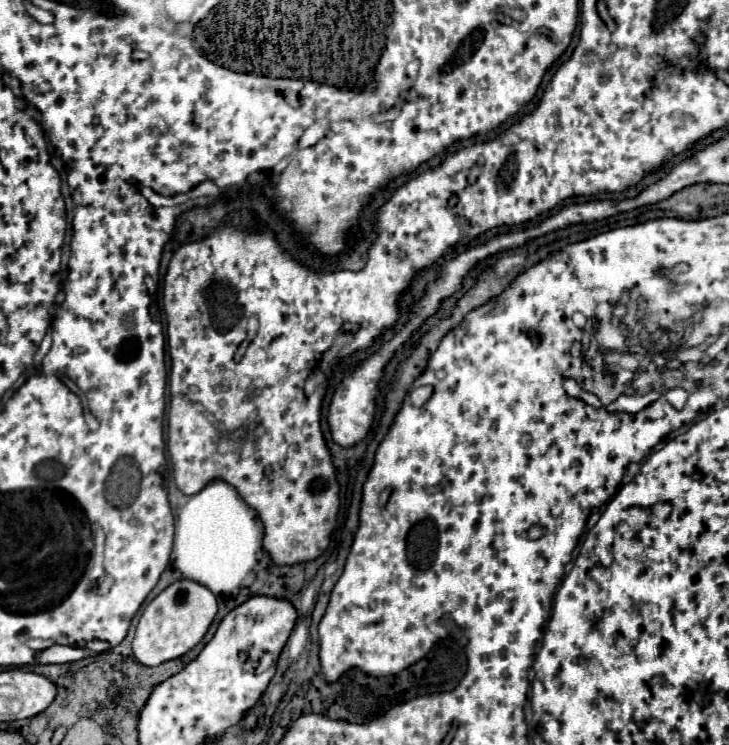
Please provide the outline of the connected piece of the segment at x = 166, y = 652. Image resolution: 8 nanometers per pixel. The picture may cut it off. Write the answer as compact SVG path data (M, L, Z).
M193 580L173 582L143 610L133 638L135 658L145 666L159 666L167 660L181 658L195 644L201 642L215 614L217 608L211 608L209 588L205 588L203 584L193 584Z

